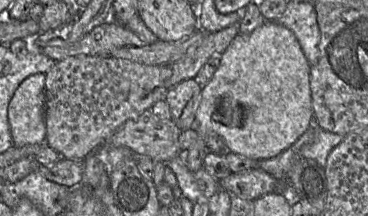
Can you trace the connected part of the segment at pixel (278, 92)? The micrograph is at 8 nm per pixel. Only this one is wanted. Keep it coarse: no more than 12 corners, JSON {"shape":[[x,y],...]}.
{"shape":[[294,33],[238,34],[202,87],[183,151],[205,135],[253,160],[313,122],[310,69]]}

